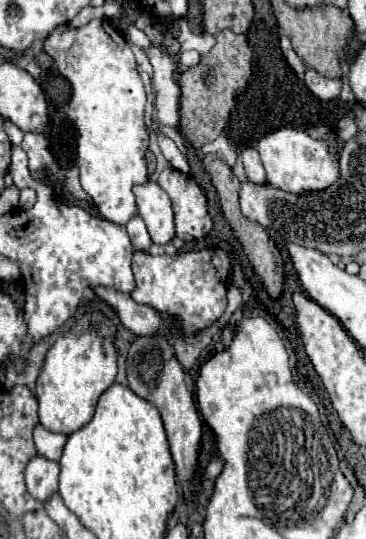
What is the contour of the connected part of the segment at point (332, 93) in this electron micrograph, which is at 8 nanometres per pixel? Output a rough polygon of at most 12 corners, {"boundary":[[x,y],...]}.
{"boundary":[[313,68],[305,84],[319,100],[337,102],[341,80],[325,78]]}

